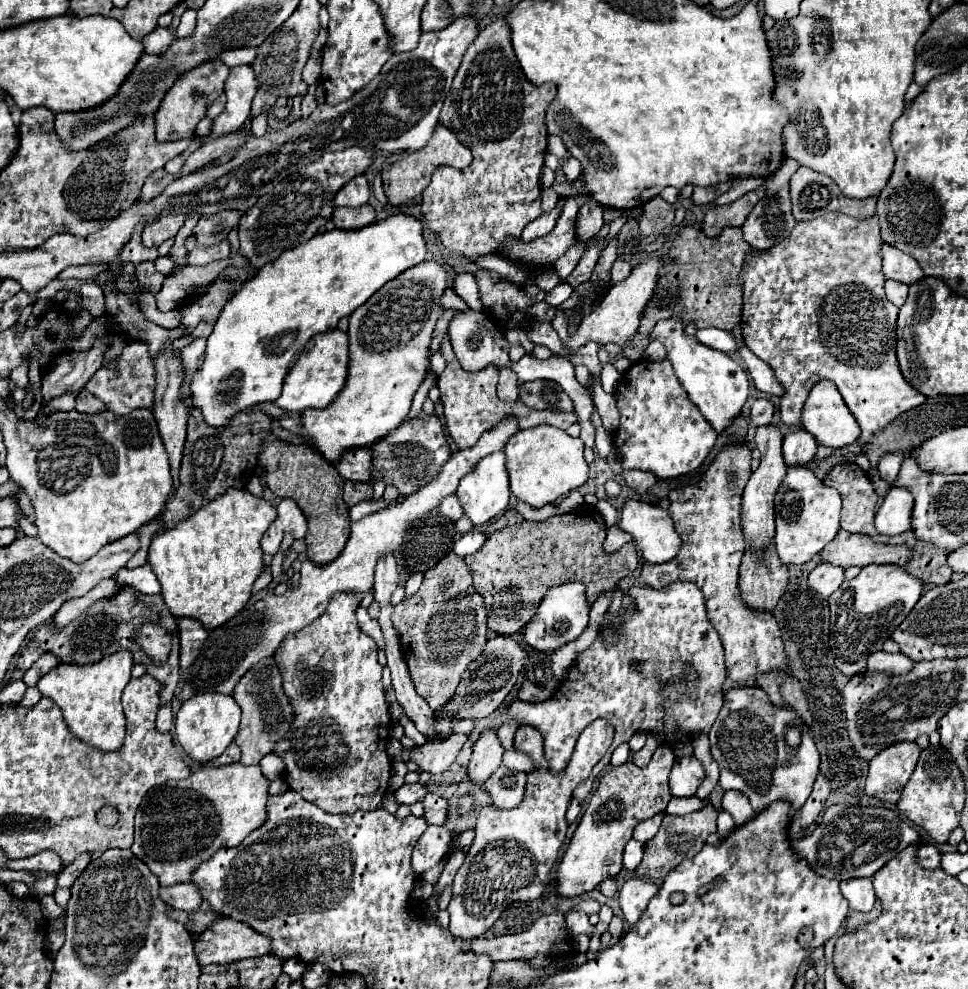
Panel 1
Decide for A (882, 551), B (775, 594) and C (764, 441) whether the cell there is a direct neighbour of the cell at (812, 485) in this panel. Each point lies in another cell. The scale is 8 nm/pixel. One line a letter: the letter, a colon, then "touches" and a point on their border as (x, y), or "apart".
A: touches (830, 541)
B: touches (778, 556)
C: touches (773, 506)

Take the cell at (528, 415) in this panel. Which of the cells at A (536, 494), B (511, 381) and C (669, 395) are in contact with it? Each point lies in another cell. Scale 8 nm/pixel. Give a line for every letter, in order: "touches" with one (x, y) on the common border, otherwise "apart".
A: touches (546, 424)
B: touches (497, 394)
C: apart

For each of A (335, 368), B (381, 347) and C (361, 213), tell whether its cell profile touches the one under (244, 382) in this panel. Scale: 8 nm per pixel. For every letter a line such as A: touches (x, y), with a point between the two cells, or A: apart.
A: touches (298, 357)
B: touches (387, 282)
C: touches (355, 228)

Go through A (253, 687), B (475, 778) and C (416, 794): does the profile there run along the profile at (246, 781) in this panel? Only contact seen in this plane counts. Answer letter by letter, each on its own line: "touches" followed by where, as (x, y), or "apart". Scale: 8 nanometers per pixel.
A: touches (248, 765)
B: apart
C: apart

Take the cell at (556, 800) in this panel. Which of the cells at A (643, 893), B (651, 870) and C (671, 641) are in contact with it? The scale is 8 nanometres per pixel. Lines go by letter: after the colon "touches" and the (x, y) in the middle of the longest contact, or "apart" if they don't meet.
A: apart
B: apart
C: touches (573, 748)

